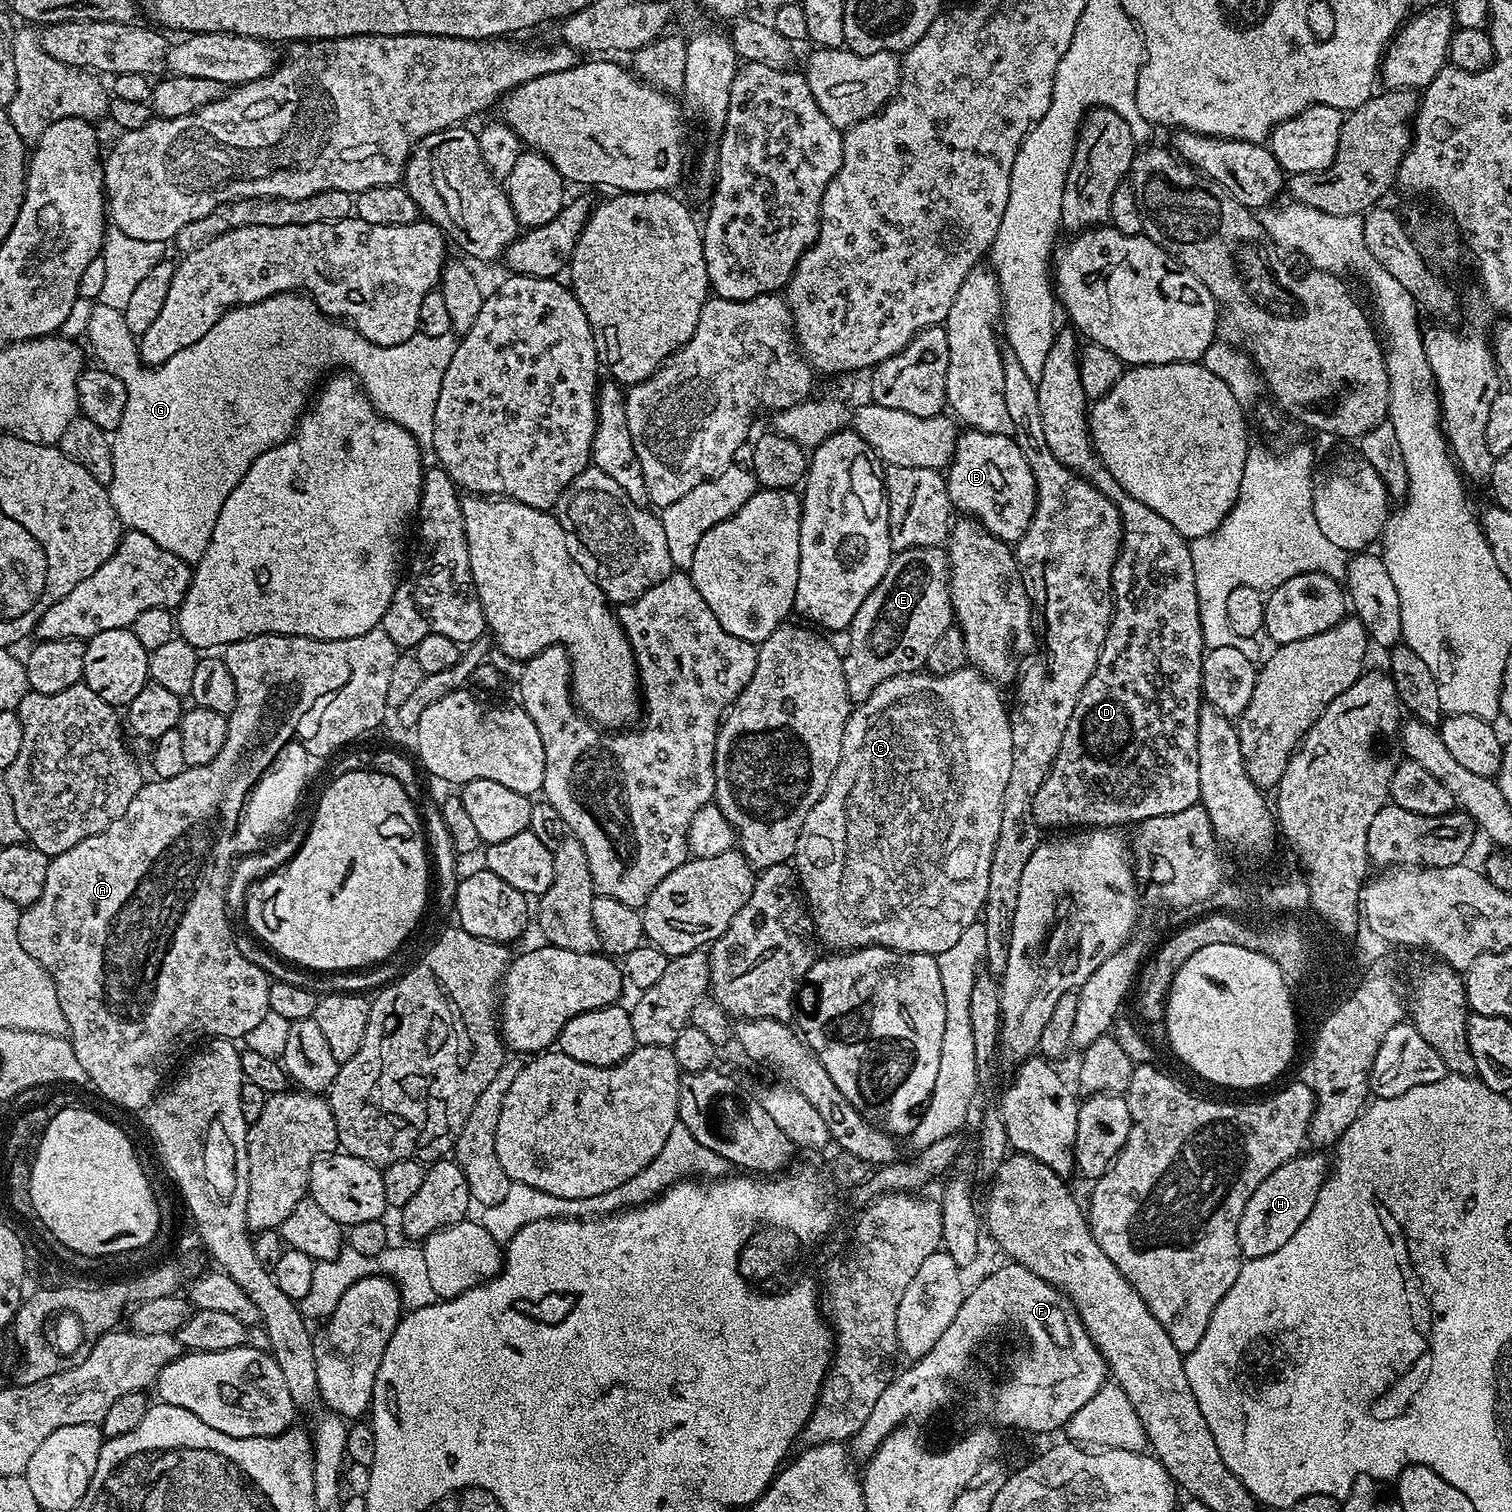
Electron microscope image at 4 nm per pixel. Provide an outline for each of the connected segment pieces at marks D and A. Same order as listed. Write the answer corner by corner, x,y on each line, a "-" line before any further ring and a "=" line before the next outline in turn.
1057,331
1050,354
1046,354
1045,369
1036,385
1042,430
1054,456
1072,471
1088,478
1116,504
1124,536
1112,574
1112,624
1094,674
1090,682
1086,682
1074,706
1074,714
1070,714
1070,726
1066,726
1056,761
1052,763
1038,794
1034,794
1034,818
1045,829
1072,830
1077,826
1115,829
1120,826
1116,824
1135,826
1146,818
1178,814
1178,810
1186,810
1198,803
1198,718
1202,707
1200,667
1206,647
1199,622
1189,541
1178,534
1166,518
1122,489
1114,474
1094,453
1088,428
1090,401
1080,377
1076,340
1075,331
=
377,626
366,634
358,634
354,638
338,638
337,640
319,640
305,636
279,636
271,632
265,636
251,636
227,645
223,649
222,659
226,670
230,670
230,678
236,683
236,705
227,713
228,729
226,742
218,752
218,758
206,766
187,767
178,778
169,780
149,779
134,794
134,802
126,806
126,814
110,826
102,834
94,834
94,838
86,838
86,842
78,842
66,854
51,857
46,870
46,886
42,886
42,898
29,908
23,909
18,922
18,942
22,942
22,950
38,962
48,972
48,977
58,990
58,1006
62,1006
62,1014
66,1014
68,1023
67,1039
72,1041
72,1049
86,1070
91,1087
96,1087
106,1099
120,1108
147,1109
161,1091
160,1083
164,1075
175,1066
183,1054
180,1044
192,1044
196,1036
207,1038
223,1038
233,1042
239,1041
268,1013
270,978
254,962
250,962
242,954
237,937
232,937
232,928
228,925
228,908
224,905
224,895
228,892
230,877
224,868
234,868
228,861
232,856
232,824
236,824
236,812
240,812
240,796
244,796
244,788
256,780
256,772
268,764
268,756
284,744
284,740
292,740
292,736
304,736
304,740
312,740
316,744
316,756
335,757
335,752
343,744
372,732
384,720
384,712
389,711
386,690
390,690
390,674
394,670
394,662
398,655
395,642
384,633
383,627

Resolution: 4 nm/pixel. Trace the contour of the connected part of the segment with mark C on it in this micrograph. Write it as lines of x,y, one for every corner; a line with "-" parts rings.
965,666
951,672
945,676
937,676
927,670
917,670
915,672
903,672
901,676
890,678
882,682
870,694
870,698
859,701
849,711
848,721
844,723
844,737
842,738
842,754
834,774
830,778
830,786
826,786
826,794
806,814
806,822
802,822
802,830
798,834
796,843
796,854
794,857
794,867
796,875
800,878
800,887
807,899
808,910
812,914
812,924
816,928
816,939
821,945
824,944
828,950
851,950
854,948
871,948
873,946
883,946
893,948
899,952
927,952
929,954
939,954
945,952
958,938
962,938
964,933
971,924
977,923
981,919
986,902
986,886
990,886
990,862
994,854
994,846
998,842
998,826
1002,826
1002,798
1006,794
1006,782
1010,782
1010,762
1012,761
1012,739
1010,738
1010,722
1008,721
1009,705
1004,705
1004,700
1000,697
1001,689
996,681
988,679
983,672
972,666

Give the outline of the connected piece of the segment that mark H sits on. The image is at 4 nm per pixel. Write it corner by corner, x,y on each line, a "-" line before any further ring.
1308,1150
1294,1157
1290,1162
1278,1166
1254,1194
1250,1194
1250,1202
1246,1202
1246,1210
1242,1210
1242,1218
1238,1222
1238,1246
1241,1257
1253,1260
1266,1254
1274,1254
1278,1246
1290,1242
1294,1230
1306,1222
1306,1214
1314,1210
1314,1202
1318,1198
1318,1190
1324,1184
1330,1171
1330,1160
1327,1155
1316,1150

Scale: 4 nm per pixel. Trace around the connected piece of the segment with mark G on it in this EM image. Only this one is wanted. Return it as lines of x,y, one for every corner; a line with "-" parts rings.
299,291
280,292
277,296
271,296
257,304
242,304
228,309
224,317
213,328
206,330
206,334
202,334
202,338
198,342
194,342
194,346
186,346
165,364
155,365
151,367
148,374
136,377
134,385
128,392
128,405
126,410
122,410
122,422
118,422
116,431
111,437
114,478
106,485
110,494
110,502
118,514
121,525
125,529
141,532
154,538
154,542
158,542
158,546
162,546
162,550
170,550
170,554
174,554
180,560
185,560
190,566
195,566
206,554
206,546
210,546
210,534
214,534
214,522
218,522
222,502
226,502
226,498
230,498
230,490
234,490
234,486
238,486
238,482
242,482
242,478
246,474
246,470
250,470
254,458
258,458
266,450
276,447
295,433
296,425
300,423
300,417
306,411
306,405
313,399
314,389
321,383
322,377
329,370
347,370
355,376
377,412
405,428
416,439
421,457
431,457
434,453
434,406
438,406
438,390
442,390
442,378
446,374
446,366
450,366
450,358
454,358
457,343
457,337
452,334
446,336
417,334
398,346
378,346
374,342
362,338
362,334
347,323
325,316
311,296
301,294

